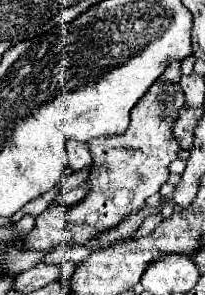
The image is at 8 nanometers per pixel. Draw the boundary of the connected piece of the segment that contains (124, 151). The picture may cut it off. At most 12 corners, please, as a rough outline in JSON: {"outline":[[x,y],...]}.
{"outline":[[169,75],[119,137],[89,141],[89,193],[49,205],[21,249],[85,243],[159,193],[185,105]]}

